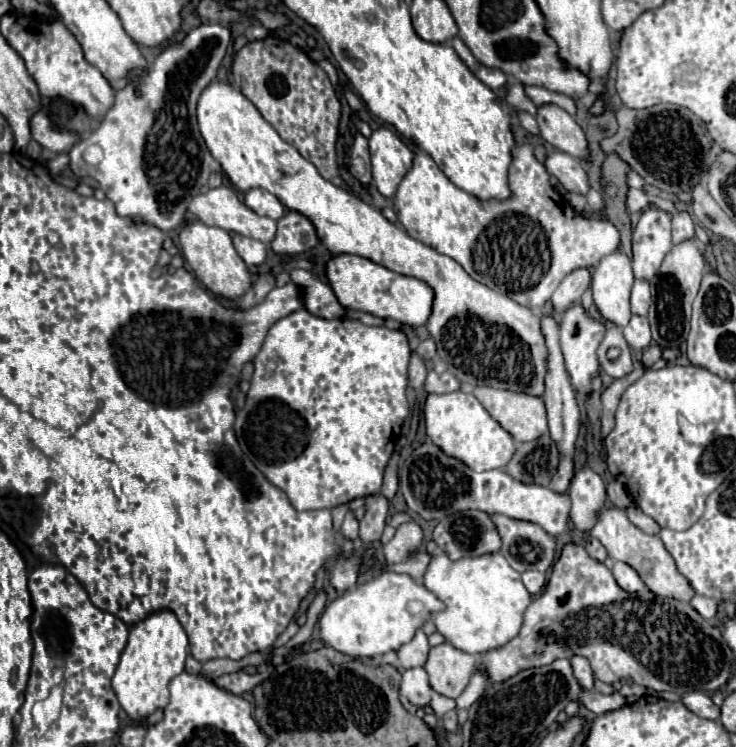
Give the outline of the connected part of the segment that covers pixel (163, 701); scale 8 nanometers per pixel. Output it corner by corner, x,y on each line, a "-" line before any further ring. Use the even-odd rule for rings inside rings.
171,611
151,613
147,619
133,625
129,643
121,653
119,667
113,675
113,691
119,699
119,705
133,721
143,721
155,709
161,709
169,703
169,681
183,671
185,657
187,635

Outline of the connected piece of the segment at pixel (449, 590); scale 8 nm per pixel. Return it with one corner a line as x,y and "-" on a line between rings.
445,553
435,555
423,577
425,587
435,593
447,607
443,613
435,613
433,621
437,631
457,649
477,655
509,643
521,629
523,613
531,603
531,593
501,553
489,553
481,557
463,557
451,561

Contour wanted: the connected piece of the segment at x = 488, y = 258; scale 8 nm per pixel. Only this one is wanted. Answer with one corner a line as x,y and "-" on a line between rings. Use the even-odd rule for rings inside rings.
532,144
519,145
513,149
513,163
509,167
509,187
513,191
513,197
505,201
479,201
477,197
455,187
435,165
435,161
421,151
415,155
411,171
399,183
399,189
393,199
393,209
397,213
399,223
413,239
455,259
475,281
511,297
513,301
529,309
541,309
551,299
557,285
571,271
597,267
603,257
613,253
619,247
619,231
607,221
585,219
573,209
567,209
567,203
551,187
545,165
535,159
-
545,243
551,255
549,269
545,269

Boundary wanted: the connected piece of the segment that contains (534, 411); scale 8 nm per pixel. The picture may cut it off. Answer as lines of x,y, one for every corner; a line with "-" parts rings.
475,387
473,395
483,403
489,415
513,437
513,441
531,441
547,433
547,417
541,397
513,391
505,393
493,387

